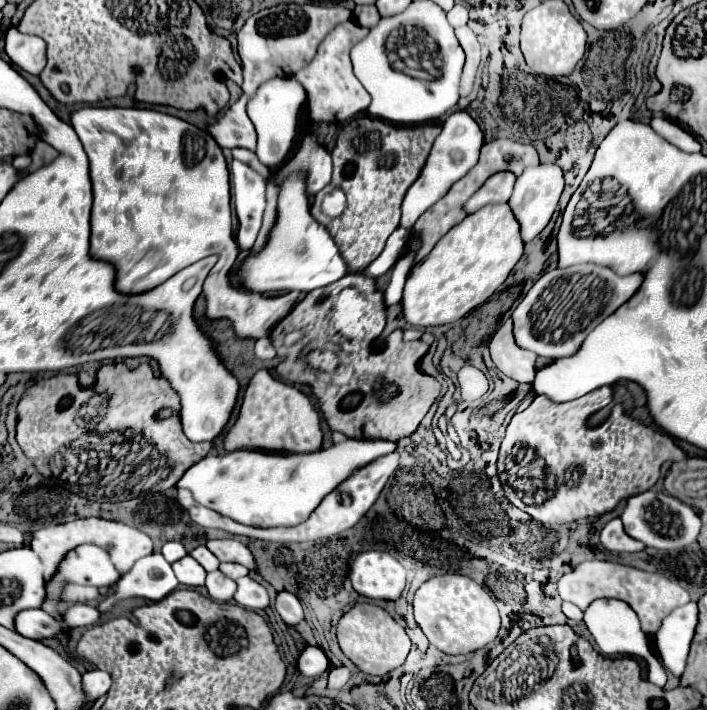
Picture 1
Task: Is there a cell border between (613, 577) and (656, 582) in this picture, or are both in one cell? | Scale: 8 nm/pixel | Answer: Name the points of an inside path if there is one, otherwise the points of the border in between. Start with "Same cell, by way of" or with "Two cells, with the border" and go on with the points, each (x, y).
Same cell, by way of (634, 575)

